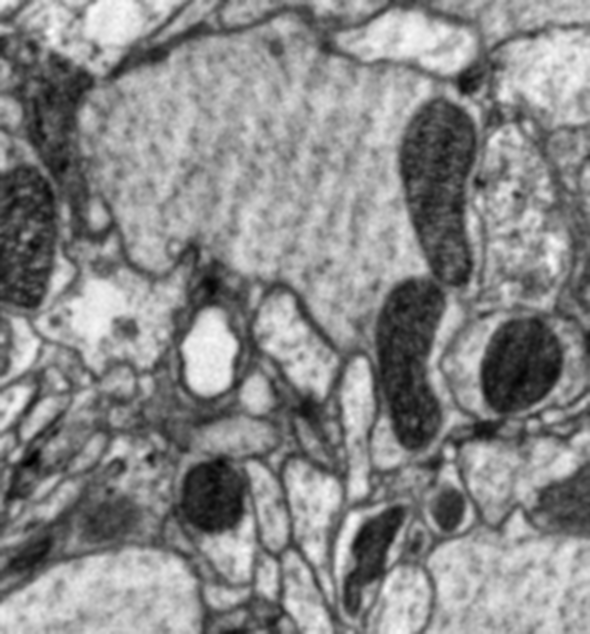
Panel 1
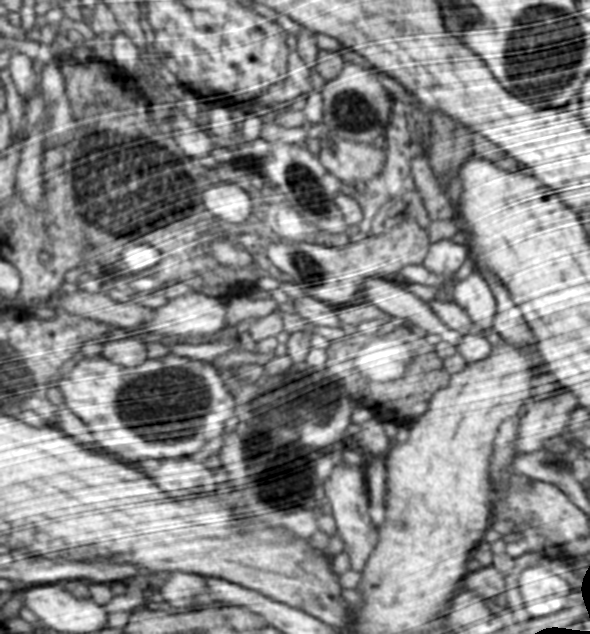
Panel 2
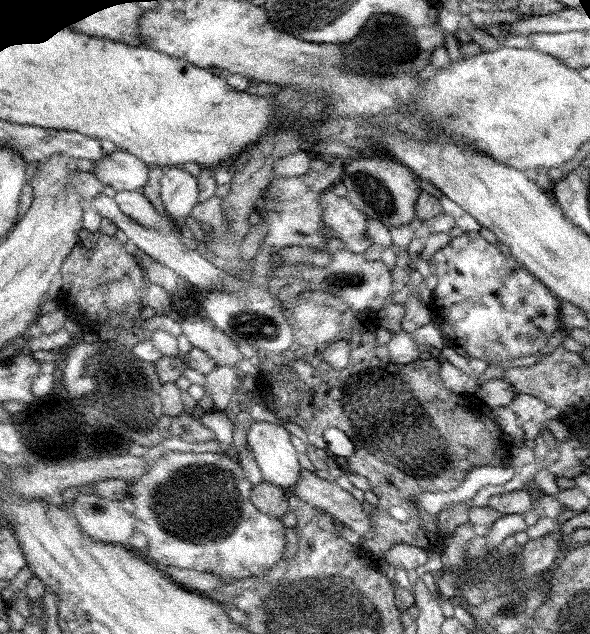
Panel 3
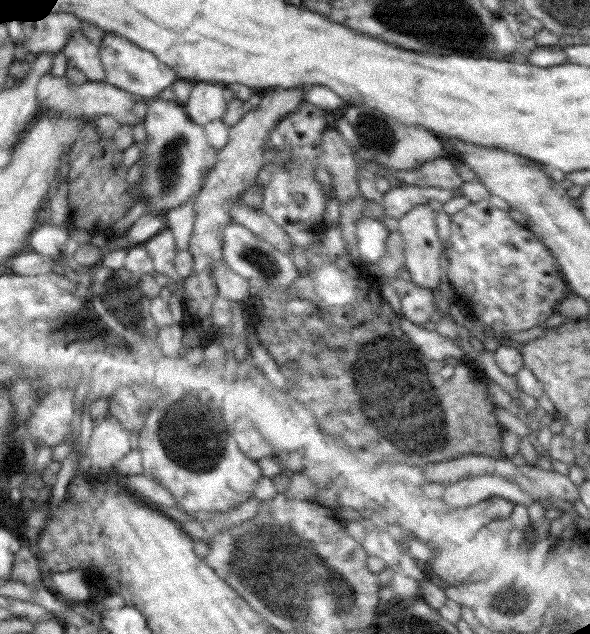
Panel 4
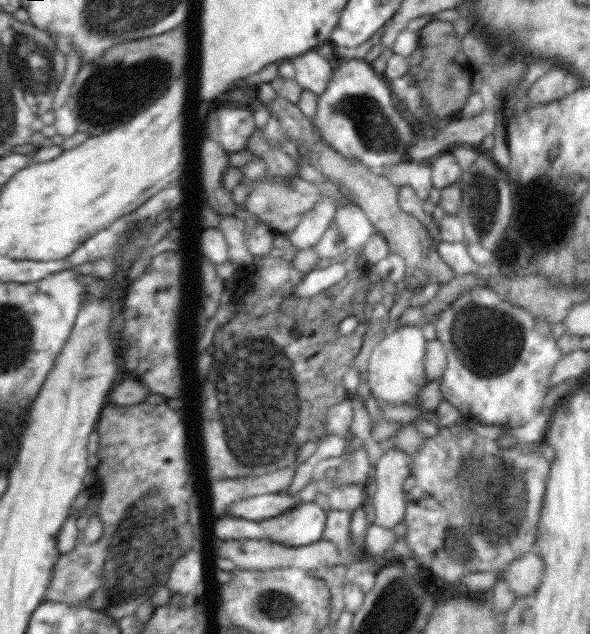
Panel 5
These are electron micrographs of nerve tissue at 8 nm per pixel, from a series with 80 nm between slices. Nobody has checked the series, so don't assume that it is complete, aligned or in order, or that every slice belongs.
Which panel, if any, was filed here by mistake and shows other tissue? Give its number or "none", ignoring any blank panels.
1

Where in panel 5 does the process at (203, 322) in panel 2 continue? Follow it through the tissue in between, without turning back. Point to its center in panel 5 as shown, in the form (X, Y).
(396, 370)

